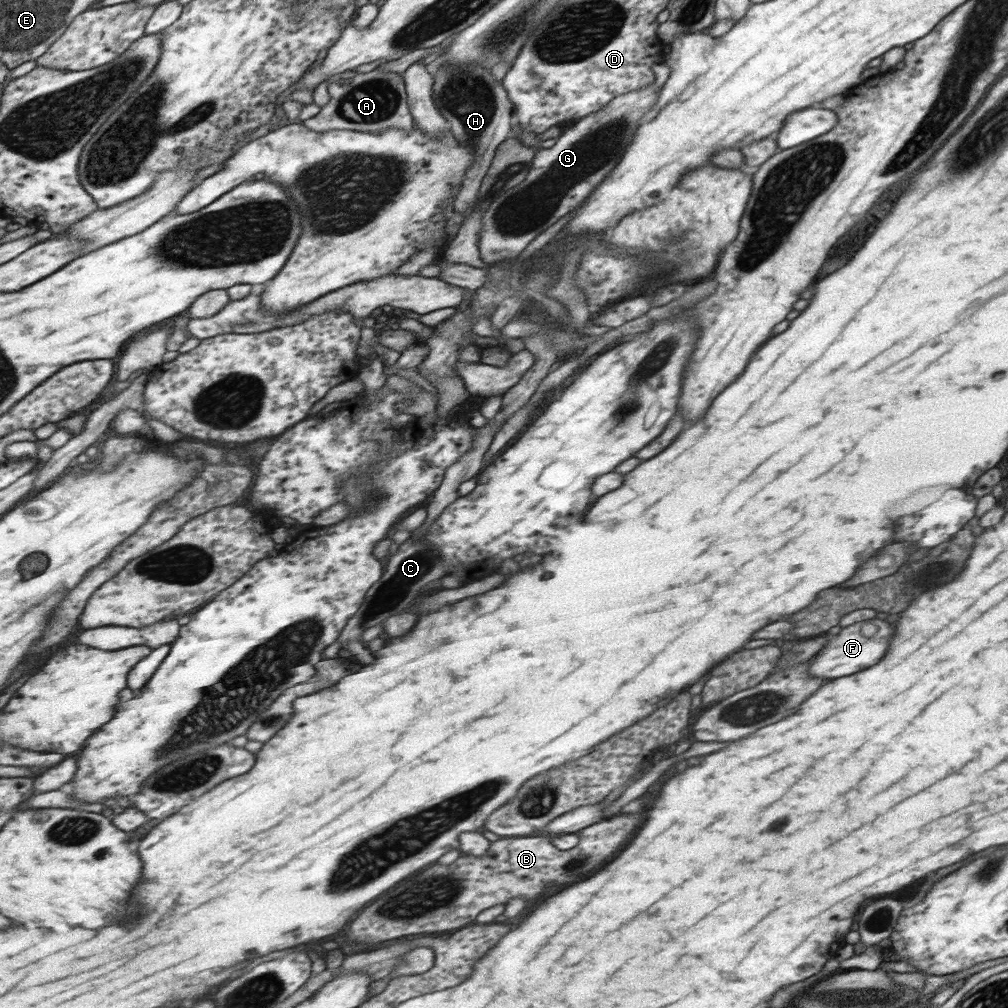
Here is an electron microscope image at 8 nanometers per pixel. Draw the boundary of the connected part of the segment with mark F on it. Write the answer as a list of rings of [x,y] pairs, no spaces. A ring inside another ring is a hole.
[[[877,618],[843,627],[837,634],[831,636],[829,641],[825,642],[823,649],[819,649],[819,652],[812,656],[813,660],[807,664],[809,672],[813,672],[813,676],[823,678],[823,680],[859,672],[859,670],[875,664],[885,654],[889,636],[891,636],[891,624]]]

